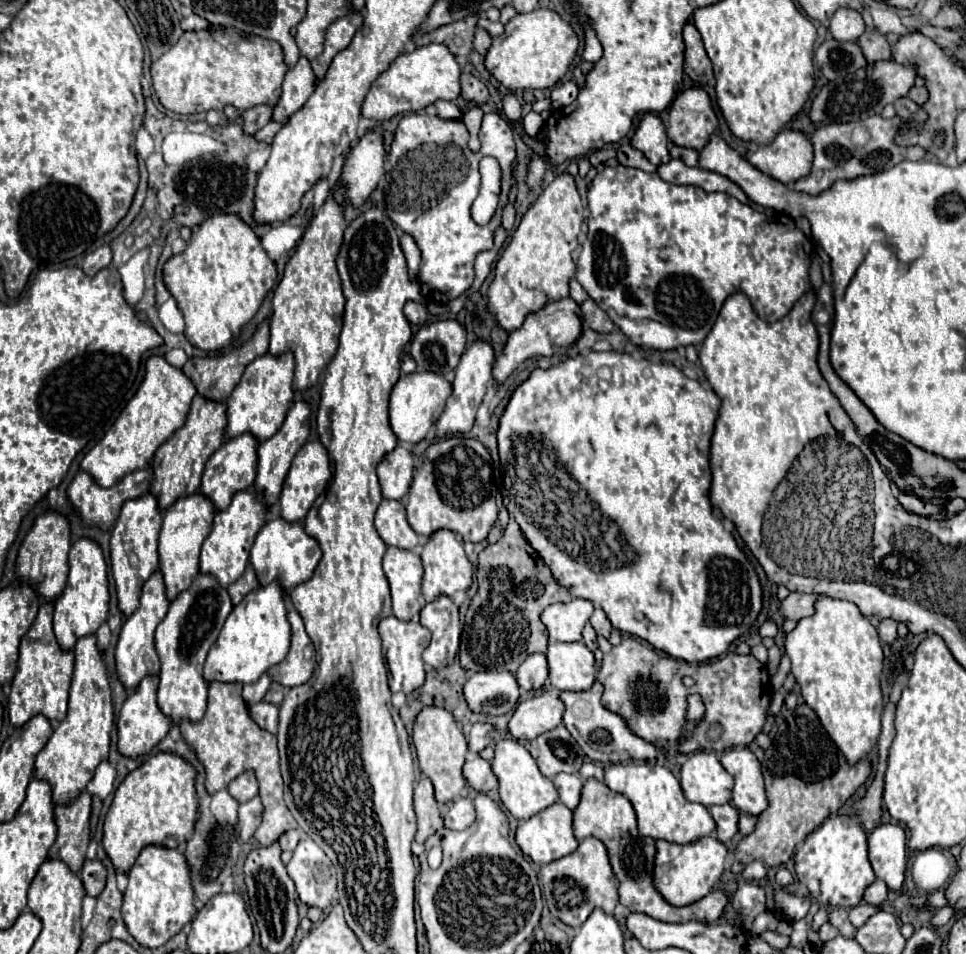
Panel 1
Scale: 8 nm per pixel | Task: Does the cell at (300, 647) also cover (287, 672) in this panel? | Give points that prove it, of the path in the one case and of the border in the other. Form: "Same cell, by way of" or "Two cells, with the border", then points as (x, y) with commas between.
Same cell, by way of (298, 661)

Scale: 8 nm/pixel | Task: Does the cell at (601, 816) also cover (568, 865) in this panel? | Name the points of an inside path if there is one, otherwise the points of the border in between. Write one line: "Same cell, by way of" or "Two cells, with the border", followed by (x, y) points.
Two cells, with the border (579, 841), (590, 837), (598, 838), (607, 848), (609, 862), (618, 882), (619, 903)

